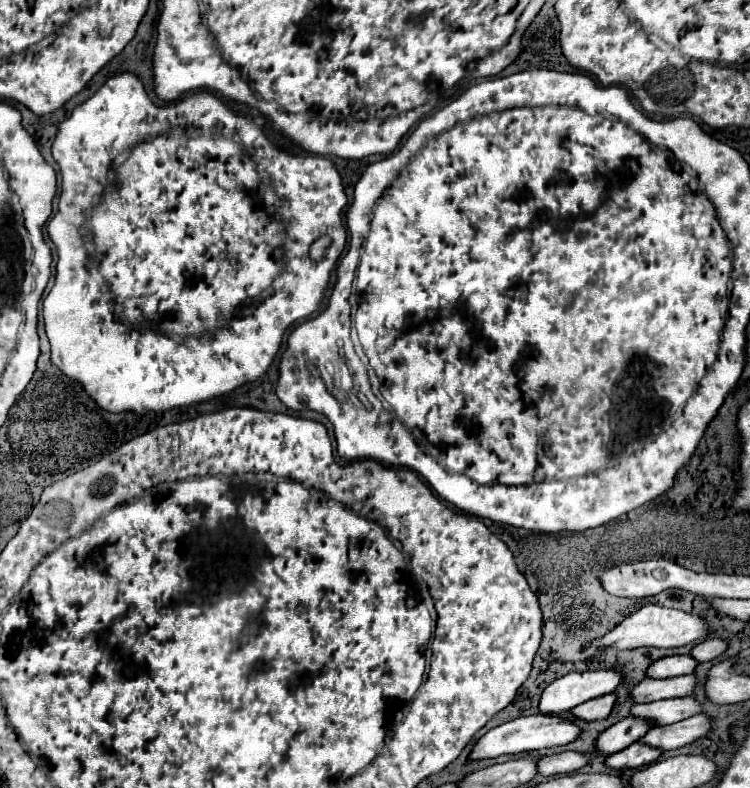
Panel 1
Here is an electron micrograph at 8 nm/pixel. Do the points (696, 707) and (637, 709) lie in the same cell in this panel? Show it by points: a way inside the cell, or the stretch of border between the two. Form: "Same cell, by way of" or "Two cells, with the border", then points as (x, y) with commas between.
Same cell, by way of (666, 711)

